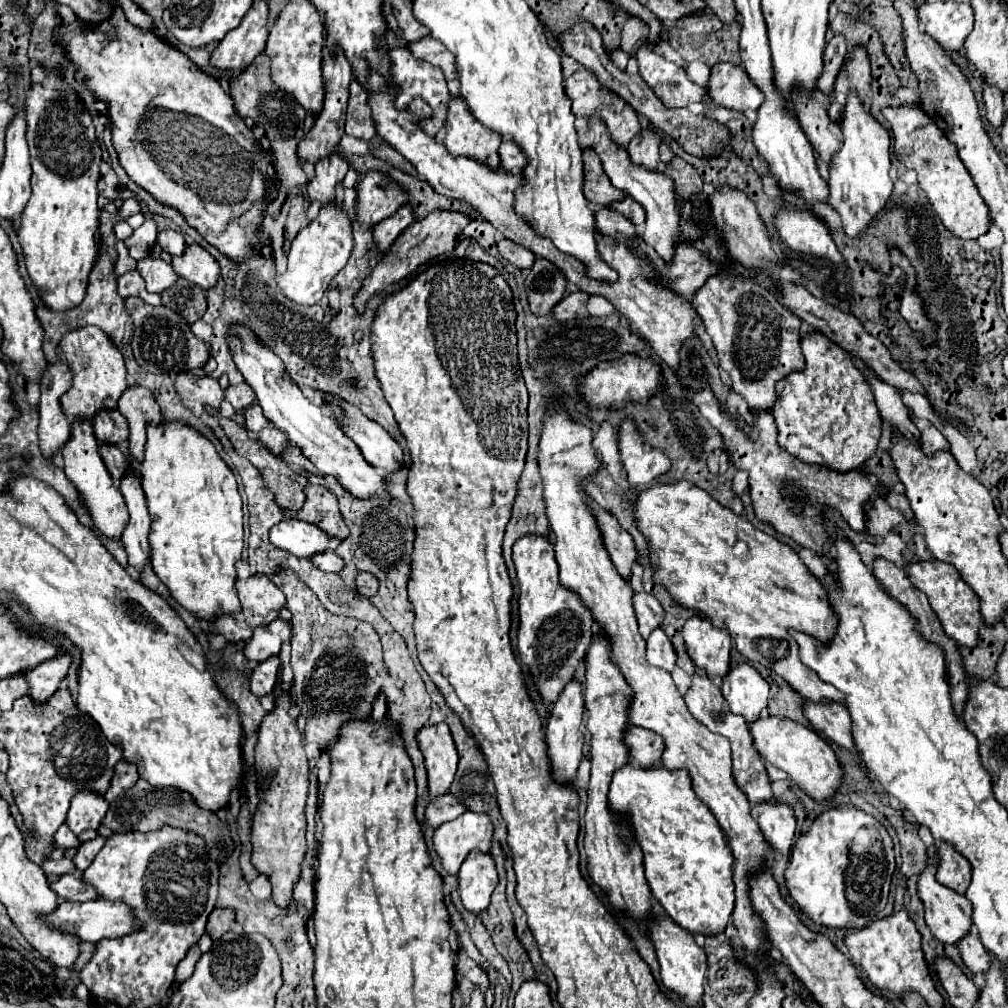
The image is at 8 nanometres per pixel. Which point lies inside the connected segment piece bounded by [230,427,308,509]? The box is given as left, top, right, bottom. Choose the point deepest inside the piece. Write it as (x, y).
(287, 486)

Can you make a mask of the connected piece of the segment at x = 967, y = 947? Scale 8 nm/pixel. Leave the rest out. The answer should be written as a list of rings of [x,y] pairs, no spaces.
[[[970,931],[970,935],[966,935],[966,939],[962,939],[962,943],[958,943],[958,949],[962,953],[964,963],[968,965],[968,969],[972,973],[986,973],[990,967],[990,955],[986,951],[986,947],[982,947],[982,941],[978,939],[976,931]]]

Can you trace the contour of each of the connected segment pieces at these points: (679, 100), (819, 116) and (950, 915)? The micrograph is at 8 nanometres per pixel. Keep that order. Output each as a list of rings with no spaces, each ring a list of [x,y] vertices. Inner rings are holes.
[[[646,43],[636,51],[636,61],[640,67],[640,77],[666,107],[688,107],[690,103],[702,101],[704,89],[690,81],[682,67],[654,53]]]
[[[814,89],[812,93],[814,95],[794,91],[794,113],[798,111],[796,117],[802,131],[830,169],[832,157],[838,153],[838,147],[842,147],[842,129],[838,123],[832,123],[826,113],[828,97],[818,89]]]
[[[930,845],[926,849],[928,855],[928,865],[922,871],[920,879],[918,879],[918,895],[924,903],[924,911],[926,911],[926,923],[932,931],[932,935],[942,941],[942,943],[958,943],[972,925],[972,907],[970,901],[966,899],[966,895],[958,895],[956,891],[950,891],[950,887],[942,887],[942,883],[938,883],[934,871],[938,871],[938,853],[934,851],[934,845]]]

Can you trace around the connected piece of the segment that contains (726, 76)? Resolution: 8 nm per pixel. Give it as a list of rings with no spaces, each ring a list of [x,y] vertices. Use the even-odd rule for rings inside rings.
[[[716,63],[710,69],[708,97],[712,111],[732,109],[738,113],[756,111],[764,101],[764,95],[754,87],[746,71],[732,63]]]

